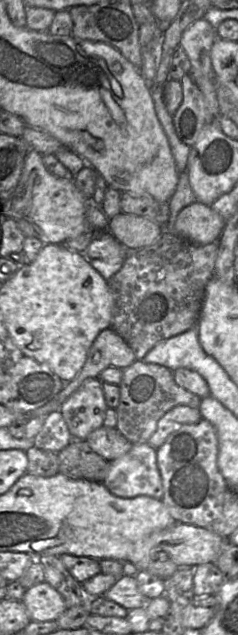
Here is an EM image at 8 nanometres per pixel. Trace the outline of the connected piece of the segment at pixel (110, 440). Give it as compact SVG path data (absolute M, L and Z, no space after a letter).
M104 426L90 433L85 441L93 451L109 462L128 453L133 445L117 428Z

